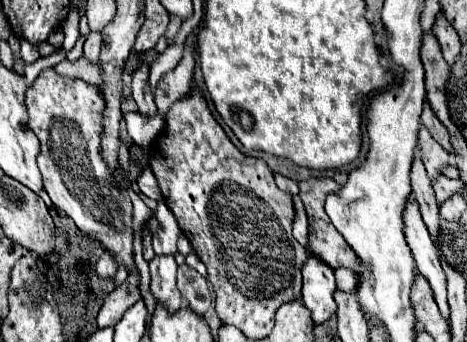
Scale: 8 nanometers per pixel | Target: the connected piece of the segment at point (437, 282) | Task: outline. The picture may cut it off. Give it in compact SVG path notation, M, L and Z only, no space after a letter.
M414 197L408 199L406 211L404 211L404 235L406 235L406 241L412 249L412 255L414 255L414 261L416 261L420 275L426 277L426 281L430 283L430 287L434 291L434 299L442 311L442 317L446 317L450 321L446 275L444 275L444 269L440 265L434 241L432 241L422 217L420 217L418 201Z

